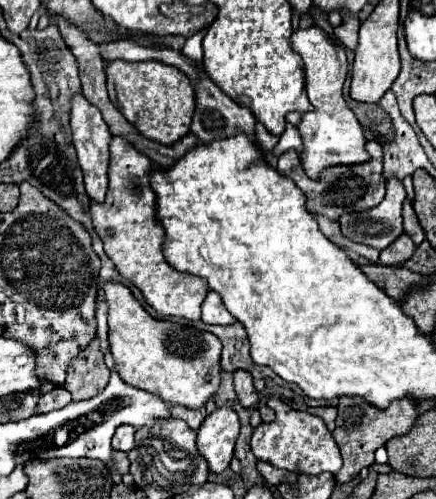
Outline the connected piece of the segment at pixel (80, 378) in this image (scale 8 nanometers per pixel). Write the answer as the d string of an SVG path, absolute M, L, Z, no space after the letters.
M95 338L89 348L85 348L77 358L71 360L67 370L65 388L71 392L73 400L87 400L99 394L107 386L109 368L103 362L99 340Z

